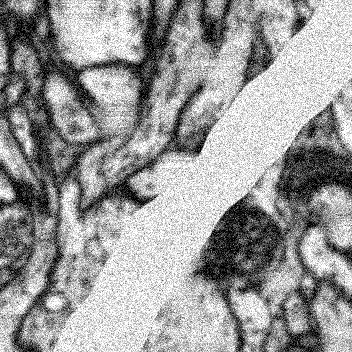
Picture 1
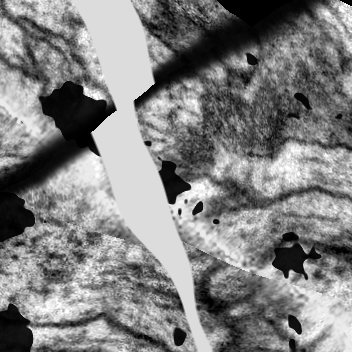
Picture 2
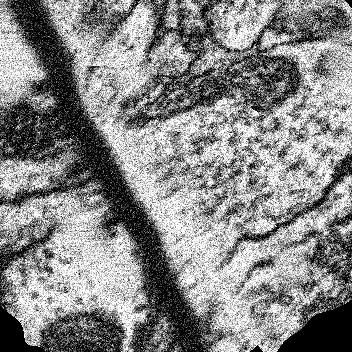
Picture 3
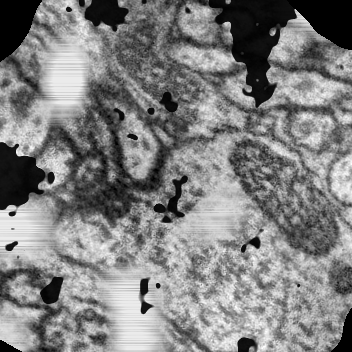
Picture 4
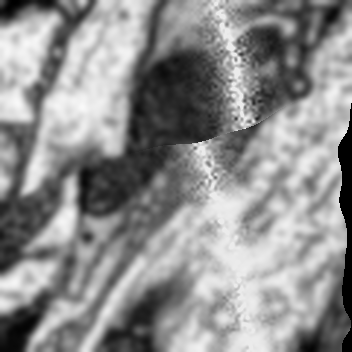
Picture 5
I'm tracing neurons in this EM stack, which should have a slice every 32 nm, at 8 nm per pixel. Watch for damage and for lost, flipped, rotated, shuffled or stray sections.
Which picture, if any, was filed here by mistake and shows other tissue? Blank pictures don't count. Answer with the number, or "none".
5

